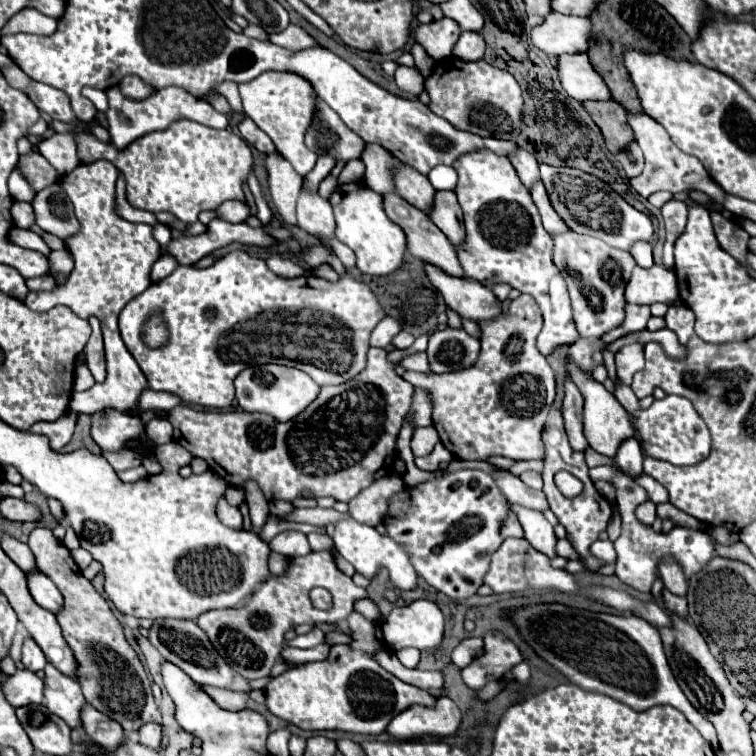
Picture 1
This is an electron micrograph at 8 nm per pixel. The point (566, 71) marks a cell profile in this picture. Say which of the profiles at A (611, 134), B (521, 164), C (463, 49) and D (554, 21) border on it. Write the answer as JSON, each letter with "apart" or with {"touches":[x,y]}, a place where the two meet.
{"A":{"touches":[596,100]},"B":"apart","C":"apart","D":{"touches":[572,53]}}

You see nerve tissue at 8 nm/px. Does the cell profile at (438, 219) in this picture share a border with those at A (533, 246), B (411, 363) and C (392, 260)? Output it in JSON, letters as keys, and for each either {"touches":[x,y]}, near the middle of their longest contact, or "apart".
{"A":{"touches":[462,218]},"B":"apart","C":"apart"}

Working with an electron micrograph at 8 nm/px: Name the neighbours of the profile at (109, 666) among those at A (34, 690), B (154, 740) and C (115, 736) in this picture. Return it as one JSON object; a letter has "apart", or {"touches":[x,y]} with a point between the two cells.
{"A":"apart","B":{"touches":[145,723]},"C":{"touches":[108,717]}}

